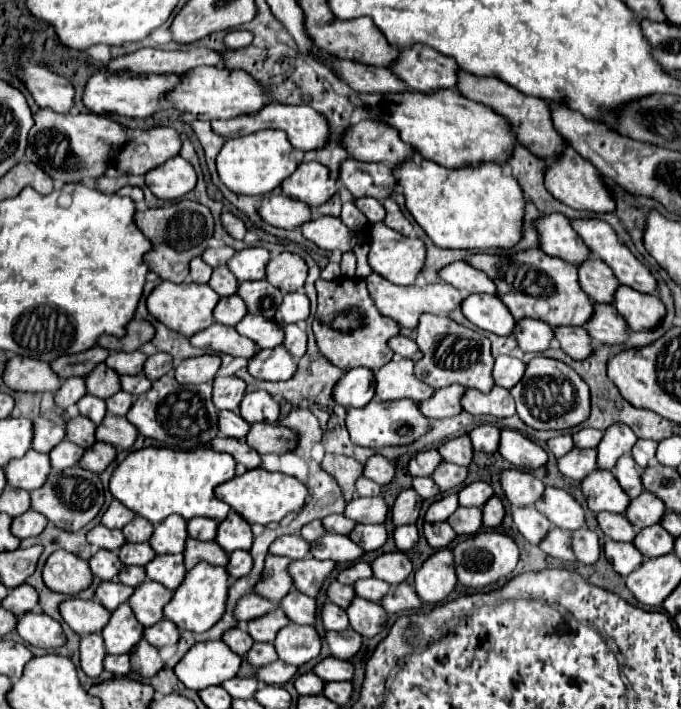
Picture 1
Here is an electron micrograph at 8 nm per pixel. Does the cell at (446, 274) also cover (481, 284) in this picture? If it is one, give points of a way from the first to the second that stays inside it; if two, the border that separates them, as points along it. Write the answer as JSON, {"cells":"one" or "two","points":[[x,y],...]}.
{"cells":"one","points":[[464,283]]}

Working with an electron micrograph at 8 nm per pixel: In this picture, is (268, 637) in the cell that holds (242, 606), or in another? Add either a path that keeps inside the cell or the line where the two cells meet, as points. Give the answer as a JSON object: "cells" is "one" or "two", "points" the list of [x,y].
{"cells":"two","points":[[244,625],[246,625],[249,621],[252,621],[253,619],[259,618],[260,616],[266,615],[267,613],[274,611],[274,609],[280,608]]}

